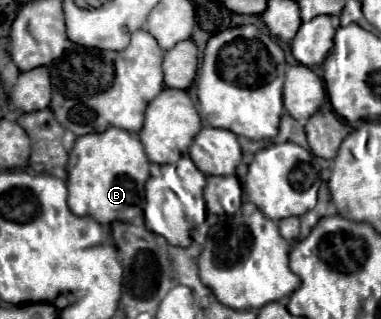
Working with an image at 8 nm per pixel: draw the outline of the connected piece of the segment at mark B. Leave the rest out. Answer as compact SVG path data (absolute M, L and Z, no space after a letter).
M110 126L104 132L76 138L66 170L68 206L76 216L88 214L100 224L110 224L114 220L130 222L136 216L142 216L144 184L150 176L150 162L136 134Z

